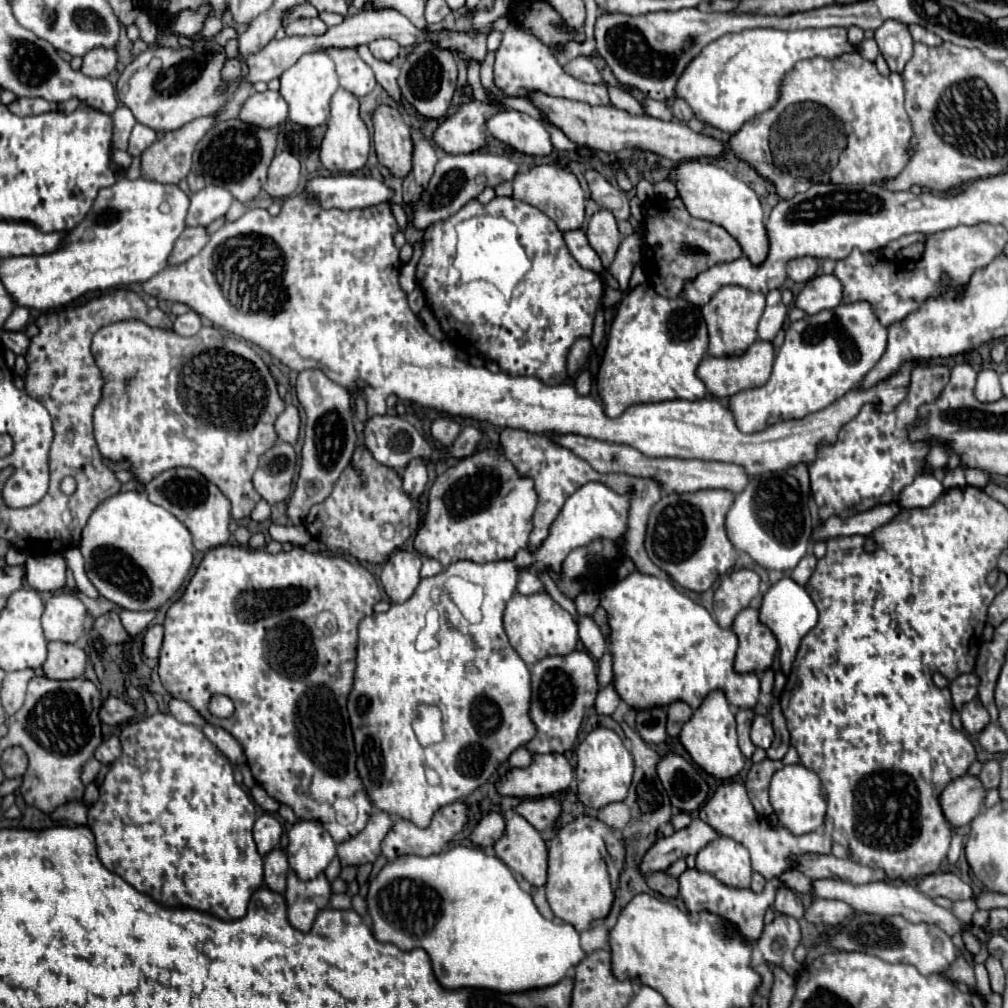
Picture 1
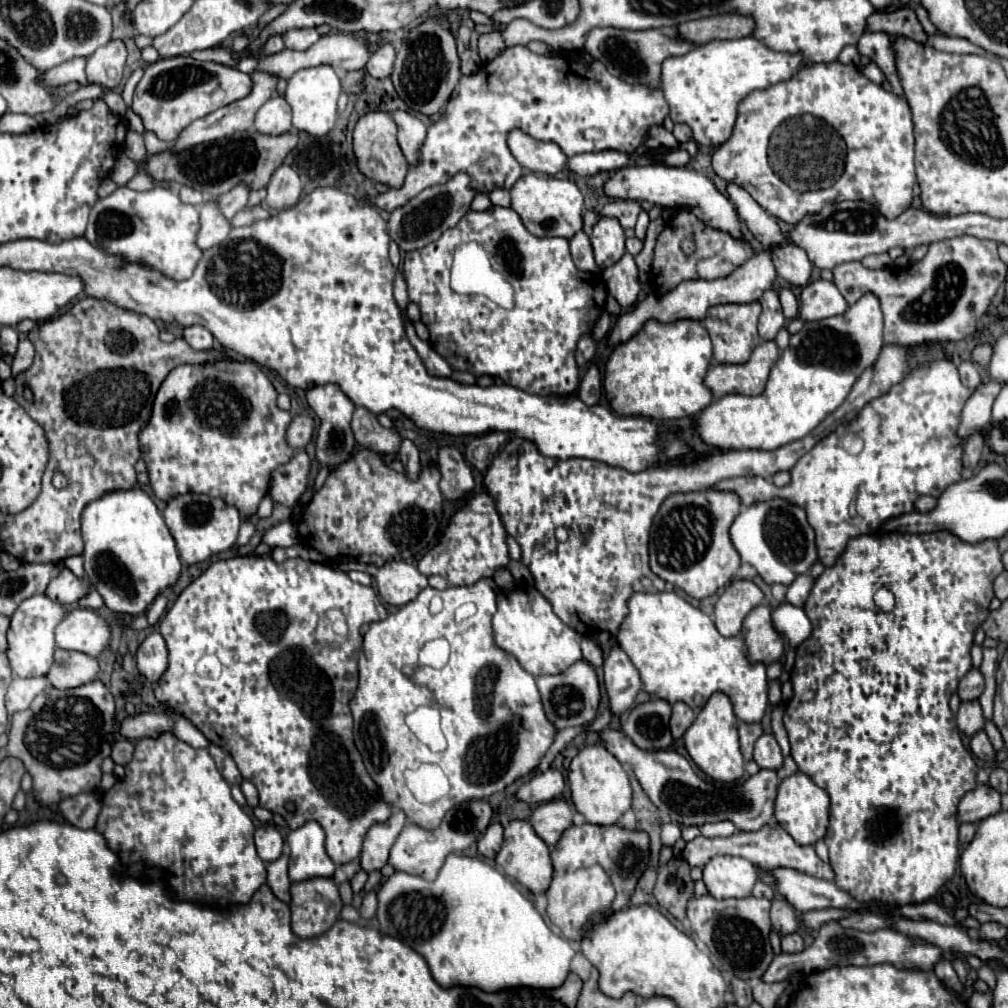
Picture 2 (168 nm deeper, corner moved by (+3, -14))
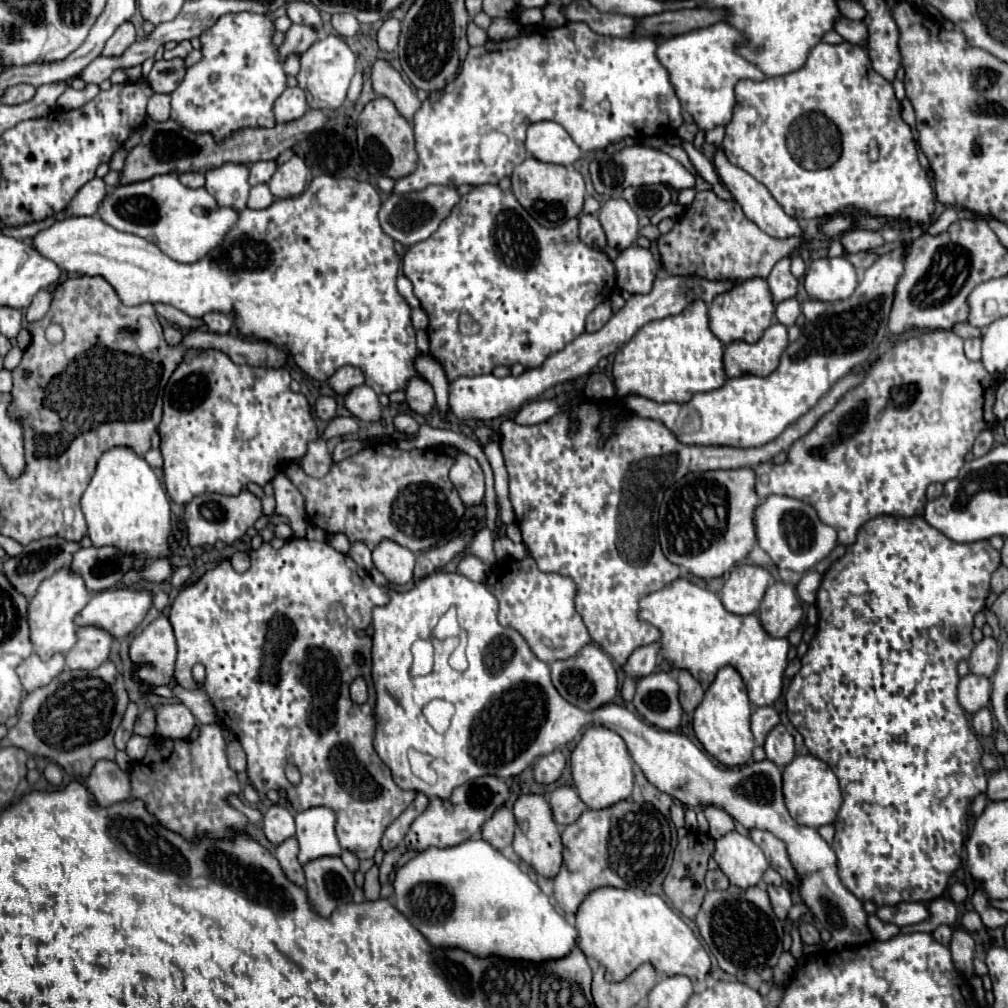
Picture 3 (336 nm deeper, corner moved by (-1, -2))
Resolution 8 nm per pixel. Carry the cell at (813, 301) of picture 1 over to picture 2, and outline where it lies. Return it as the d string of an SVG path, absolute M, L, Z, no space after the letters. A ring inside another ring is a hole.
M812 281L802 289L800 295L800 319L816 321L832 315L842 315L848 309L848 303L840 295L838 287L832 281Z

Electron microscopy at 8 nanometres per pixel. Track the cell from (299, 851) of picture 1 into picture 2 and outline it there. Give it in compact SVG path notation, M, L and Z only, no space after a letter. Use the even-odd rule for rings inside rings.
M316 821L290 831L290 867L288 875L292 881L308 881L314 877L332 877L336 865L324 849L324 829Z

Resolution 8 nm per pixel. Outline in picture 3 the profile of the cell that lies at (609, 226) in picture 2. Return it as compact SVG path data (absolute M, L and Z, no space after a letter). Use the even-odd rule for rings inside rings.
M622 197L608 199L598 213L598 219L606 231L608 245L614 249L630 247L638 237L638 215L632 211L630 203Z

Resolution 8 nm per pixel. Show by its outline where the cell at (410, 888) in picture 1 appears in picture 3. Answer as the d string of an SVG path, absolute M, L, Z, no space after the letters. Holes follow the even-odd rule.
M468 839L448 849L430 847L420 851L396 871L394 891L394 905L434 947L460 947L480 957L500 955L510 959L548 961L568 955L576 945L576 929L554 909L542 889L518 867L518 863L506 859L484 839Z

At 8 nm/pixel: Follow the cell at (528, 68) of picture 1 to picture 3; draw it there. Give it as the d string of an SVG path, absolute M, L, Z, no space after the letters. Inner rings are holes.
M566 21L562 27L548 29L548 37L538 31L526 31L514 39L488 39L480 47L470 47L456 79L446 89L432 91L422 101L414 115L418 167L408 177L396 181L394 193L414 193L428 185L496 185L502 177L512 175L518 161L522 163L528 157L524 147L526 129L538 121L560 123L582 151L604 151L608 145L626 137L672 137L684 123L680 103L668 81L668 71L656 59L656 41L650 37L606 37L594 33L586 23ZM660 95L666 99L662 109L658 109ZM492 131L500 131L508 137L508 149L500 153L494 165L486 167L480 159L480 139Z

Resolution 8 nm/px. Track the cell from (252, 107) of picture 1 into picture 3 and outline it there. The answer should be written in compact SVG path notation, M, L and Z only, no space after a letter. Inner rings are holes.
M288 87L276 101L274 113L276 113L276 123L288 123L298 117L302 117L308 111L306 103L306 93L300 87Z

